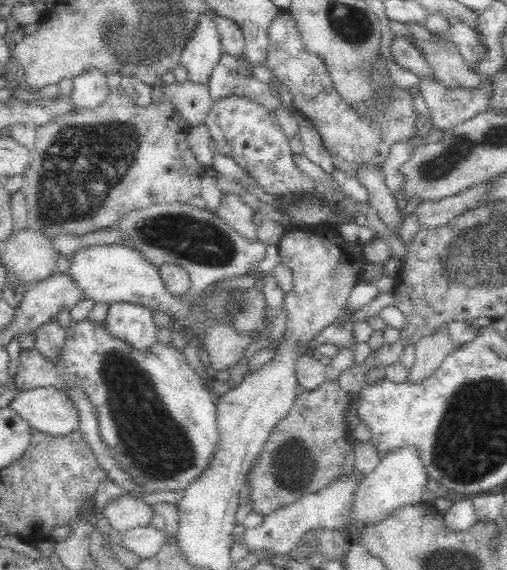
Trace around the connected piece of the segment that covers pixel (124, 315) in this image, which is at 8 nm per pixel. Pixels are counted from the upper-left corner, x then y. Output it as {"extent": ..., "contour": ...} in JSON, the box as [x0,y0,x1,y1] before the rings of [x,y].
{"extent":[100,303,158,354],"contour":[[[111,303],[106,318],[100,324],[106,334],[142,354],[149,354],[147,351],[158,342],[158,327],[153,313],[138,304]]]}

